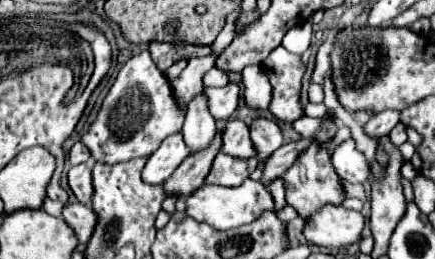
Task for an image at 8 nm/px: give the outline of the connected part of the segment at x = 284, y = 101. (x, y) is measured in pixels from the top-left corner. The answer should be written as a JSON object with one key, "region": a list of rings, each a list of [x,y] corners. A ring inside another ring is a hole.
{"region":[[[283,46],[275,48],[263,62],[263,70],[273,86],[273,98],[269,110],[279,120],[297,120],[303,116],[299,104],[301,78],[305,74],[305,64],[297,60],[295,54],[287,52]]]}

